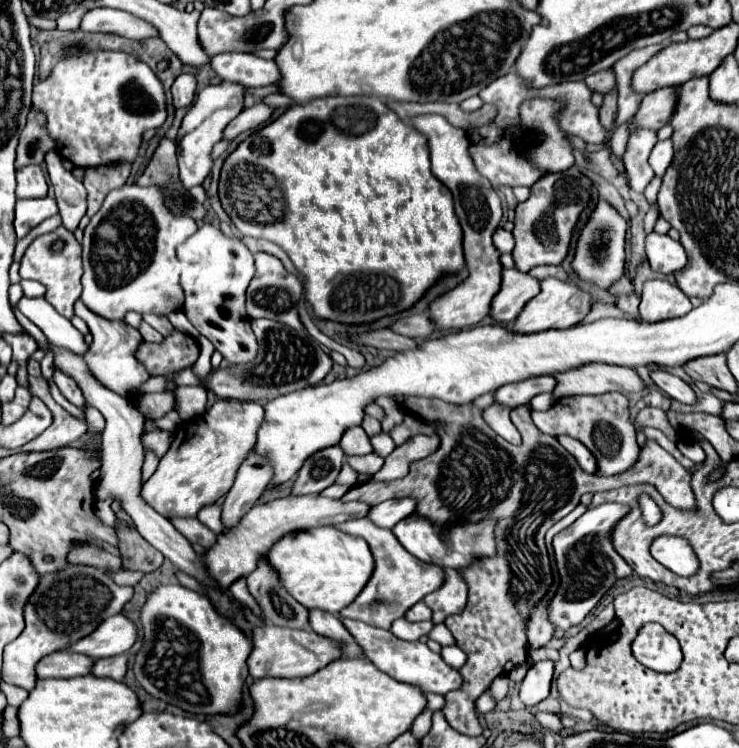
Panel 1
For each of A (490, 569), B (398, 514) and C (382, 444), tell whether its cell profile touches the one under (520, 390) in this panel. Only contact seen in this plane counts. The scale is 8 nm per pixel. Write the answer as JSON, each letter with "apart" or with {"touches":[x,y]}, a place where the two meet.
{"A":{"touches":[520,405]},"B":"apart","C":"apart"}

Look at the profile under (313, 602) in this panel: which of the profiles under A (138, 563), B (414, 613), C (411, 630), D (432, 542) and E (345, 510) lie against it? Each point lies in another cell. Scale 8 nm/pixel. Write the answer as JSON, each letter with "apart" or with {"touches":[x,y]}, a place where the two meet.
{"A":"apart","B":"apart","C":"apart","D":"apart","E":{"touches":[296,531]}}

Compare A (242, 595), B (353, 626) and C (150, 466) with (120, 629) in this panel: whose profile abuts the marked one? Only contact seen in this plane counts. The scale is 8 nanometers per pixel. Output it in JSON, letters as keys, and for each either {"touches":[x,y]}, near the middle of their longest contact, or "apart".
{"A":"apart","B":"apart","C":"apart"}

